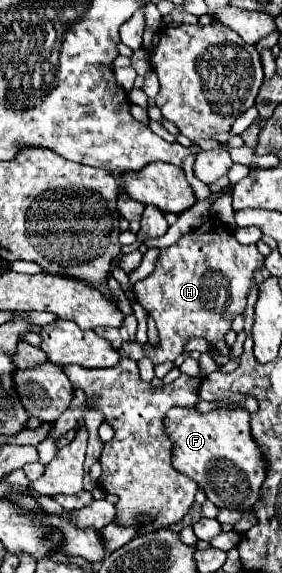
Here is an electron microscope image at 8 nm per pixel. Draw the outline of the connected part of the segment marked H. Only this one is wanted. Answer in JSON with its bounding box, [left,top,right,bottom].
[123,220,263,364]

